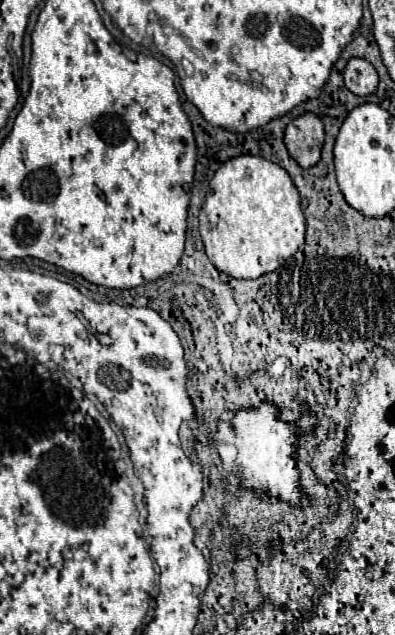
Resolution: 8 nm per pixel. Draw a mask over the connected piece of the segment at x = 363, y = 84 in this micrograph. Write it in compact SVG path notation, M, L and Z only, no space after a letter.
M350 59L344 69L344 83L354 95L370 95L378 87L378 73L366 59Z

